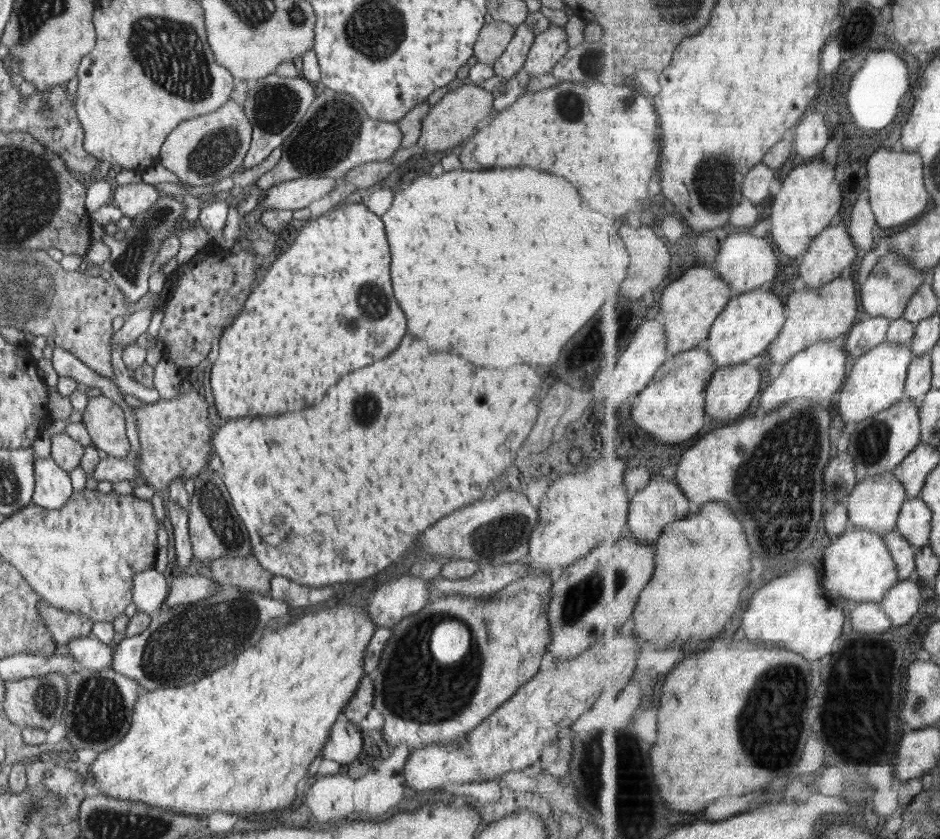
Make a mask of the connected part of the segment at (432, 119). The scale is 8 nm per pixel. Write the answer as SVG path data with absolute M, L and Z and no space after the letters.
M473 83L464 84L455 90L448 91L423 118L418 146L428 152L461 147L463 142L472 137L476 124L491 113L492 102L493 94Z

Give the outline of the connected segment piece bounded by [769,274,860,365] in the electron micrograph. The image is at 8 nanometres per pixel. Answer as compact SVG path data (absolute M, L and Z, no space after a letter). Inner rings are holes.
M846 274L830 284L819 288L807 285L802 291L790 295L787 303L789 321L779 339L770 348L769 354L774 362L788 364L797 354L810 349L823 340L840 340L840 336L851 332L860 314L860 294L858 284Z

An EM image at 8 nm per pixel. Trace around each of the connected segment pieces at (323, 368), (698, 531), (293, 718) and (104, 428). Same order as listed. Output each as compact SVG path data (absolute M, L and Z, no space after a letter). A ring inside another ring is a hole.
M356 198L343 201L335 208L324 213L318 218L310 218L306 225L298 231L298 236L294 244L288 250L282 250L272 265L264 280L253 288L248 300L246 300L242 312L234 319L234 324L226 328L221 334L218 348L218 359L211 369L212 394L214 396L217 413L224 418L242 418L242 416L276 416L284 412L296 412L300 408L312 406L314 402L320 402L326 392L340 380L340 376L358 370L362 366L368 366L376 360L386 358L390 352L394 352L400 344L400 340L406 334L406 318L392 294L392 284L390 284L390 252L388 252L388 242L384 234L384 224L380 218L373 214L366 205L358 202Z
M724 501L709 502L688 519L674 522L657 543L657 574L641 596L631 620L634 633L644 640L652 640L658 648L673 646L676 642L696 642L696 650L703 650L700 640L720 638L730 620L742 604L744 590L748 588L750 572L754 570L754 552L742 520Z
M337 599L325 609L315 610L302 615L289 625L275 630L267 630L260 642L254 647L242 650L234 661L225 664L222 668L211 672L198 682L179 686L178 688L164 688L158 690L143 690L137 698L133 719L129 731L120 742L101 752L90 765L90 774L96 780L100 794L120 801L143 802L154 808L166 808L172 812L201 816L207 821L207 816L216 812L233 812L252 818L255 814L266 814L274 810L288 808L298 798L296 784L305 779L310 763L321 754L322 747L326 744L338 715L358 688L360 679L366 674L363 669L366 648L369 640L376 630L375 624L367 615L365 608L352 607L343 604L342 599Z
M105 395L89 399L83 410L83 420L93 446L110 457L124 458L131 451L126 433L124 409Z

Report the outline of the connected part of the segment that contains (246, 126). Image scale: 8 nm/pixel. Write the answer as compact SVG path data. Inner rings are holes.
M230 98L220 109L181 122L174 130L171 130L159 150L157 162L162 164L166 170L174 173L182 184L190 183L190 185L194 186L212 185L241 171L244 157L251 145L252 133L253 126L248 121L243 106L238 106Z

